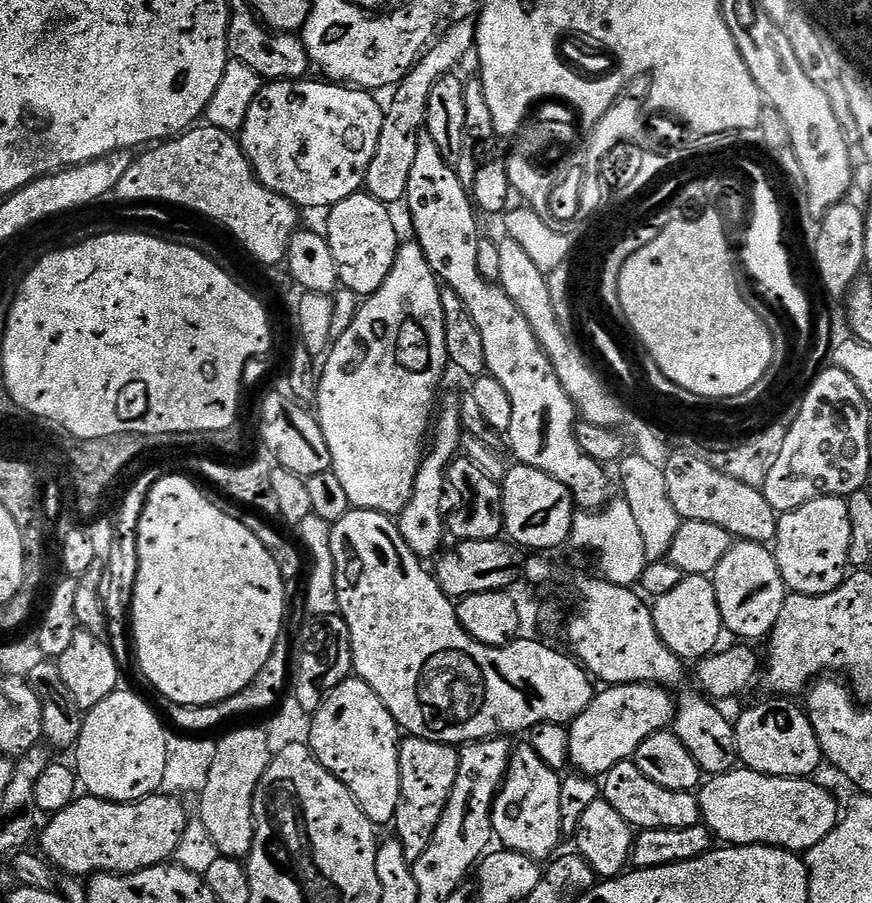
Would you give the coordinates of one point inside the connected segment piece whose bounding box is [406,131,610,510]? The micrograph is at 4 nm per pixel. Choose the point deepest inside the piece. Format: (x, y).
(542, 435)

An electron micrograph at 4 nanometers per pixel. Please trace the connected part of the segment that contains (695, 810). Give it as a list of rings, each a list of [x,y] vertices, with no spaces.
[[[623,760],[618,766],[614,766],[602,777],[602,799],[633,829],[646,828],[689,828],[701,823],[700,801],[696,792],[675,792],[658,786],[658,782],[650,782],[642,770],[632,760]]]

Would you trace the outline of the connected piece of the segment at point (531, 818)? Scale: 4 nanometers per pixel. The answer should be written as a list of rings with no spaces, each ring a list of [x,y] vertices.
[[[524,742],[524,745],[519,748],[519,746],[513,747],[512,749],[512,757],[510,758],[510,762],[508,763],[508,773],[504,776],[504,784],[500,788],[500,793],[496,796],[496,801],[492,803],[492,830],[497,841],[501,840],[503,847],[510,852],[521,852],[522,854],[526,854],[529,858],[537,862],[548,862],[553,859],[557,855],[558,849],[556,847],[559,846],[560,842],[562,842],[562,835],[560,827],[562,826],[561,819],[561,811],[559,809],[559,792],[560,785],[562,781],[562,776],[559,771],[555,768],[551,768],[550,766],[546,766],[546,762],[542,762],[542,758],[538,758],[538,754],[534,754],[534,750],[532,749],[531,743]]]

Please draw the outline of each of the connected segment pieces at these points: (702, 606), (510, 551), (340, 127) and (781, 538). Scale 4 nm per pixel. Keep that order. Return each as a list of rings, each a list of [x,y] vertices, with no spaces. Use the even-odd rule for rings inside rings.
[[[685,576],[669,593],[655,597],[651,605],[654,626],[675,656],[685,662],[699,662],[717,651],[724,623],[718,610],[718,598],[708,576]]]
[[[507,539],[461,540],[453,545],[452,550],[447,549],[437,559],[438,566],[434,568],[440,588],[453,600],[464,599],[470,594],[505,591],[521,579],[525,555]]]
[[[273,80],[265,83],[246,110],[246,122],[238,139],[256,177],[270,190],[284,196],[297,209],[333,208],[342,198],[350,198],[364,188],[364,179],[370,170],[370,158],[378,150],[378,134],[382,134],[384,108],[373,93],[343,83],[312,80]]]
[[[823,496],[814,498],[814,502],[806,502],[806,506],[798,510],[783,513],[776,531],[774,555],[784,579],[784,587],[789,593],[801,592],[807,596],[830,594],[830,590],[845,580],[850,568],[850,514],[847,499],[843,496]]]

